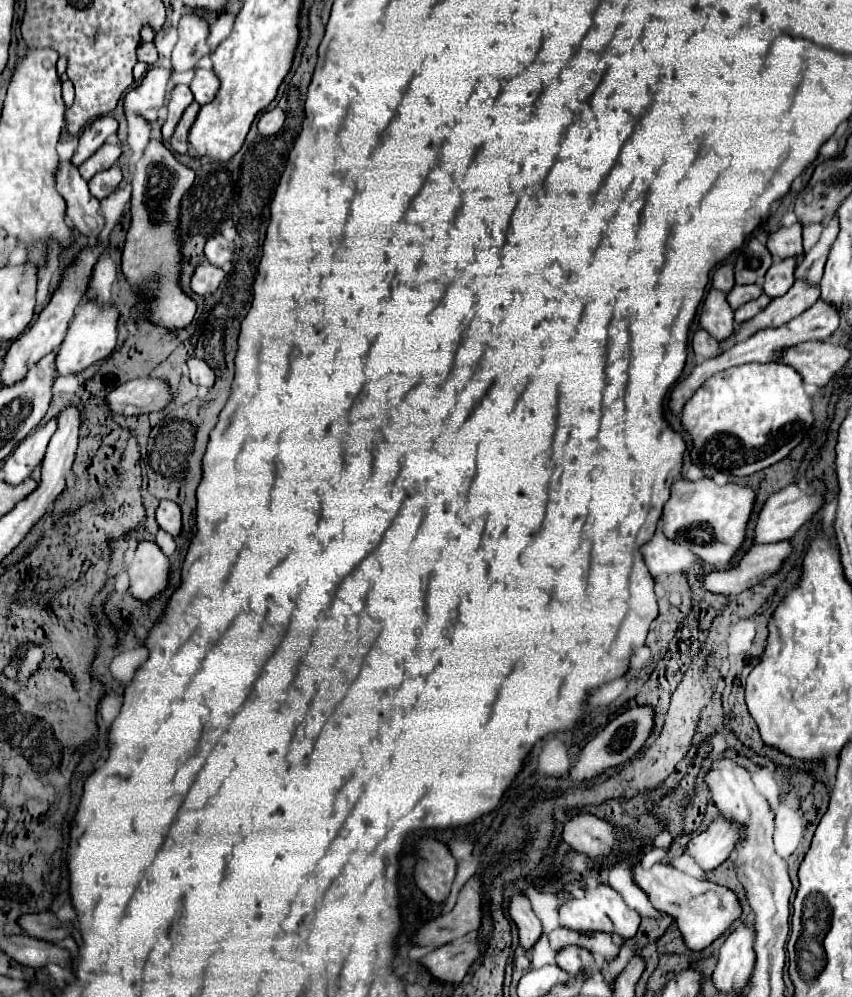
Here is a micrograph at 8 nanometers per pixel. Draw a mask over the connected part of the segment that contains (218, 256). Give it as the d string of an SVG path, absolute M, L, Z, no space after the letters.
M213 236L205 242L205 258L215 264L215 266L225 266L231 262L231 252L229 252L229 242L223 236Z

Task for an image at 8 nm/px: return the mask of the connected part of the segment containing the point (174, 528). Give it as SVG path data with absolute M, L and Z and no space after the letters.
M161 500L155 514L157 514L157 524L171 536L177 536L181 532L181 510L175 502Z

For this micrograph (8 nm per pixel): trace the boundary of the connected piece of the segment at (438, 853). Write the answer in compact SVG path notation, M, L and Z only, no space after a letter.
M423 838L417 848L419 862L415 866L415 882L437 904L443 904L451 892L455 880L457 860L451 856L443 842Z

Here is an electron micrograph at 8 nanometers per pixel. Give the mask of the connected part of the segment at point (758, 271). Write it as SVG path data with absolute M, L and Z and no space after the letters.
M751 238L735 260L735 280L737 284L755 284L761 282L769 266L773 264L769 250L757 238Z

